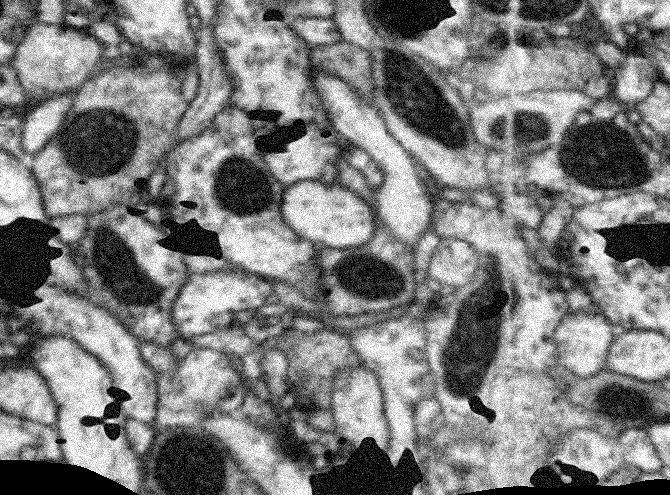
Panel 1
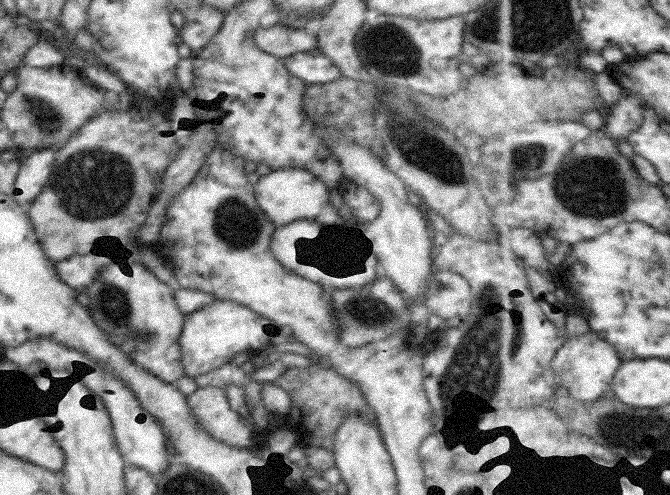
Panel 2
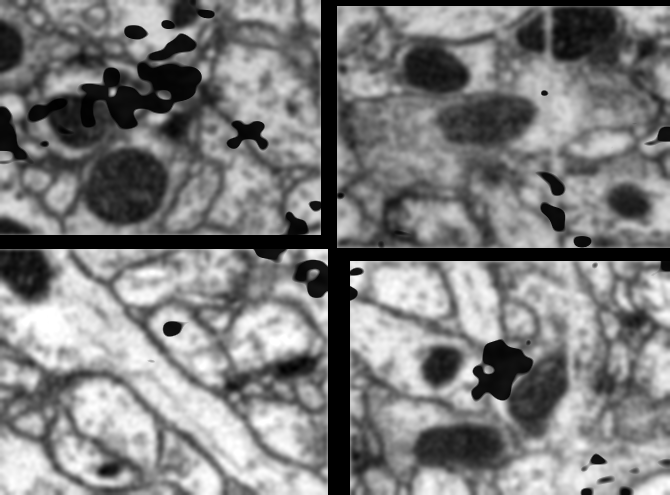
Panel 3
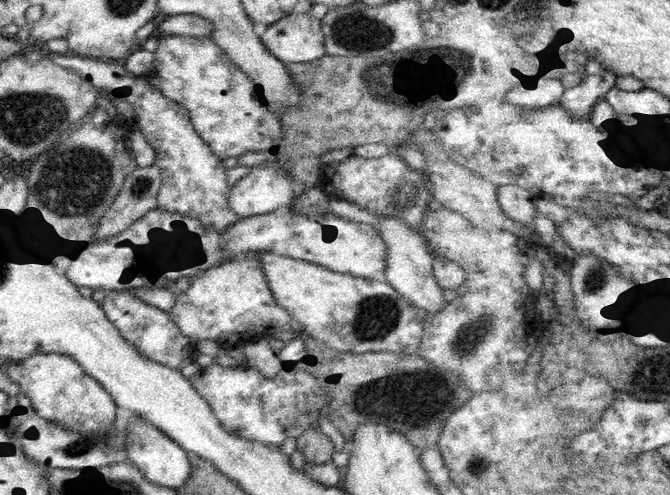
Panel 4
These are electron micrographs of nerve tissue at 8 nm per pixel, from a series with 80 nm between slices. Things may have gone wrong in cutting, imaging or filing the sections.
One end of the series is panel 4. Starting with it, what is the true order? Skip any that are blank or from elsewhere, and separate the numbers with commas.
4, 3, 2, 1

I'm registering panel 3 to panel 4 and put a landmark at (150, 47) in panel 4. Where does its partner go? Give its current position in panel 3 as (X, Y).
(208, 56)

